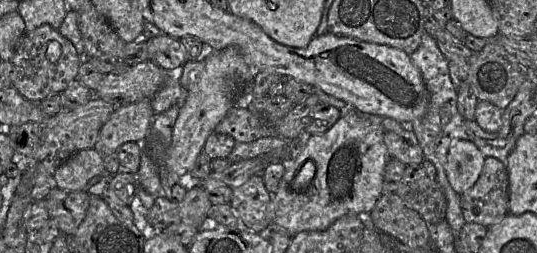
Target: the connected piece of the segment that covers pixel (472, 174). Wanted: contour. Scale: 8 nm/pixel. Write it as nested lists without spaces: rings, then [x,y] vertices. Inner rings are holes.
[[[456,140],[451,144],[447,155],[446,174],[455,192],[461,195],[476,183],[485,158],[471,141]]]

